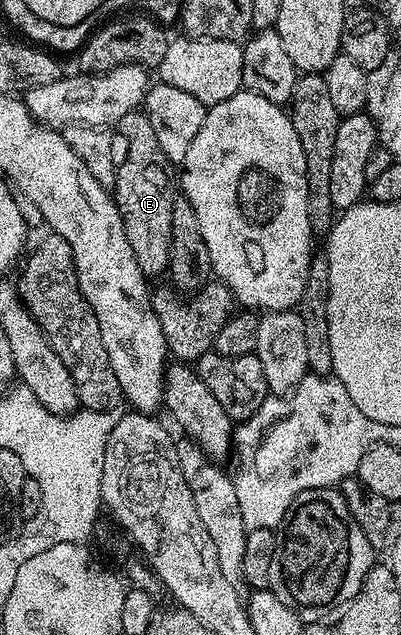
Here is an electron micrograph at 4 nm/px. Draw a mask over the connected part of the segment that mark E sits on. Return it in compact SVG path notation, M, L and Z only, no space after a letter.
M136 110L125 114L117 125L117 131L127 139L127 153L122 153L115 169L113 195L115 204L125 226L125 238L133 246L137 266L144 276L154 278L171 267L171 239L173 238L173 206L177 199L177 188L171 185L173 165L165 158L165 150L157 143L153 125L147 113Z

